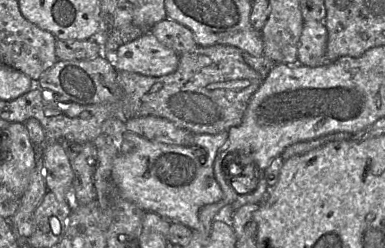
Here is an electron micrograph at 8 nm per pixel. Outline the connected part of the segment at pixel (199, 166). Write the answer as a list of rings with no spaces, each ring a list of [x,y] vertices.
[[[126,131],[123,134],[123,140],[130,141],[133,144],[133,148],[128,153],[121,153],[121,145],[120,145],[119,154],[117,155],[117,157],[115,158],[115,160],[113,162],[112,179],[113,179],[114,183],[116,184],[119,192],[120,192],[120,195],[125,200],[135,204],[136,206],[138,206],[140,209],[142,209],[145,212],[156,213],[157,215],[159,215],[160,217],[162,217],[163,219],[165,219],[169,222],[181,223],[193,231],[198,227],[198,224],[199,224],[198,212],[199,212],[200,208],[203,207],[204,205],[216,203],[223,198],[223,192],[214,177],[213,164],[214,164],[214,160],[217,156],[219,149],[225,144],[227,138],[228,138],[228,132],[226,132],[226,131],[223,131],[221,133],[214,134],[214,135],[195,134],[193,144],[189,147],[185,147],[185,146],[168,145],[168,144],[162,144],[162,143],[149,141],[149,140],[144,139],[143,137],[140,137],[134,133]]]

